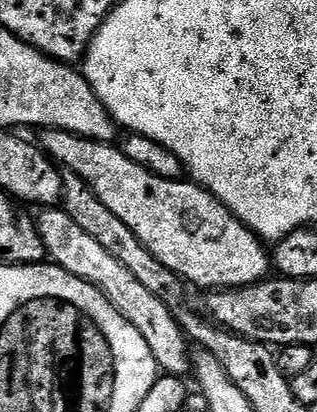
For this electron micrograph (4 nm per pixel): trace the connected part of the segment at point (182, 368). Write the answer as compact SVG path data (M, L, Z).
M47 207L36 216L37 230L43 239L45 252L50 260L66 270L69 274L91 283L105 295L115 306L116 310L143 337L151 355L155 355L157 368L162 374L171 377L184 378L191 369L191 357L188 340L181 330L181 326L173 317L173 313L165 303L157 296L152 295L147 287L140 283L131 271L119 263L113 255L106 250L95 239L88 235L87 231L79 227L77 223L65 211L59 207Z

